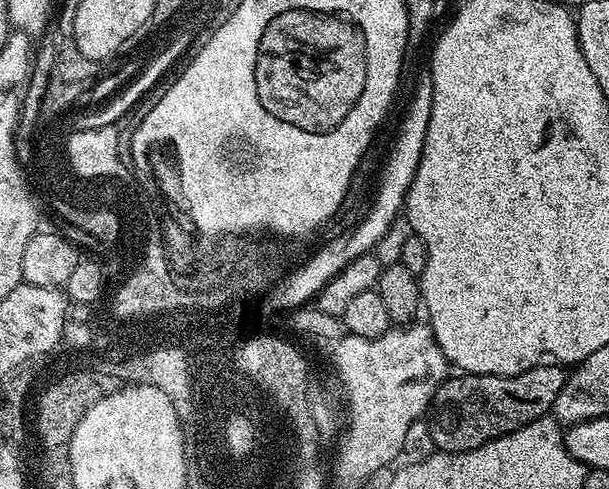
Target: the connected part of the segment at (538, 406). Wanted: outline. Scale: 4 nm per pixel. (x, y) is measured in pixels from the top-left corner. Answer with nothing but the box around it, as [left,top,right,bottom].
[428,361,568,451]

